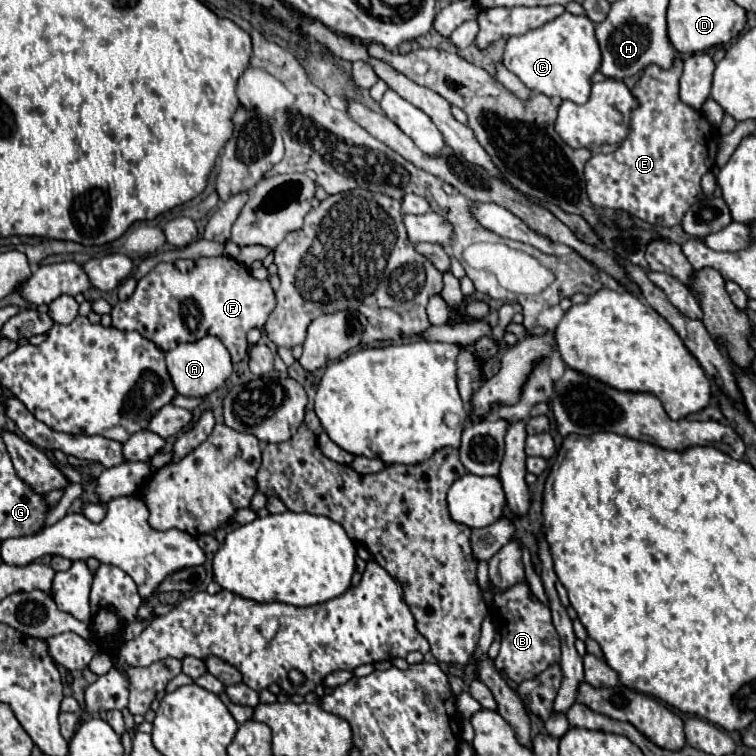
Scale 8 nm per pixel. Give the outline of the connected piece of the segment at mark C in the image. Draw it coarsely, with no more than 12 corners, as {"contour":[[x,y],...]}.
{"contour":[[563,12],[507,38],[533,92],[585,104],[601,66],[595,24]]}

